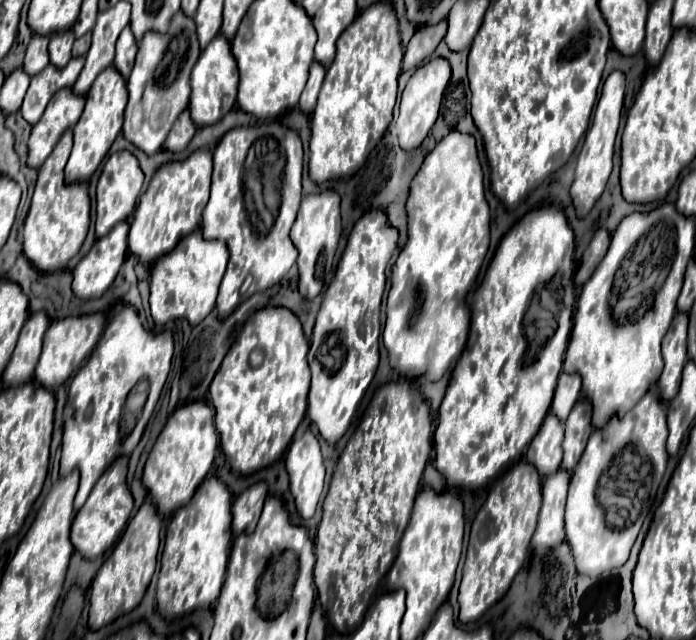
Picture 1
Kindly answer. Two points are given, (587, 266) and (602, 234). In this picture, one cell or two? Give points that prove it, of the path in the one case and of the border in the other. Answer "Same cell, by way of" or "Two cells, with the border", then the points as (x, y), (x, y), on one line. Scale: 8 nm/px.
Same cell, by way of (596, 250)

